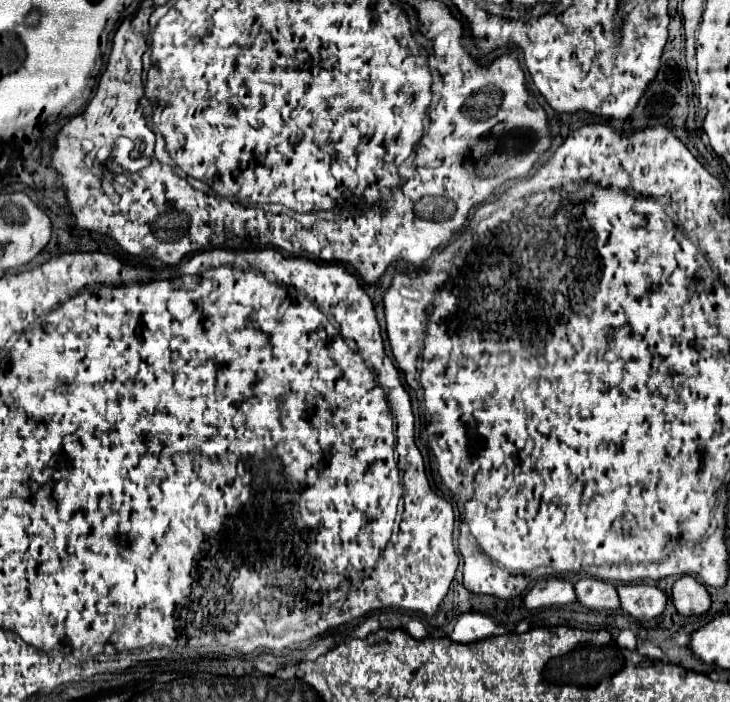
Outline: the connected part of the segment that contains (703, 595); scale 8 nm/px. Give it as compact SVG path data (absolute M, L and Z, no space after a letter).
M682 576L674 584L672 602L682 616L700 616L712 606L708 590L692 576Z

